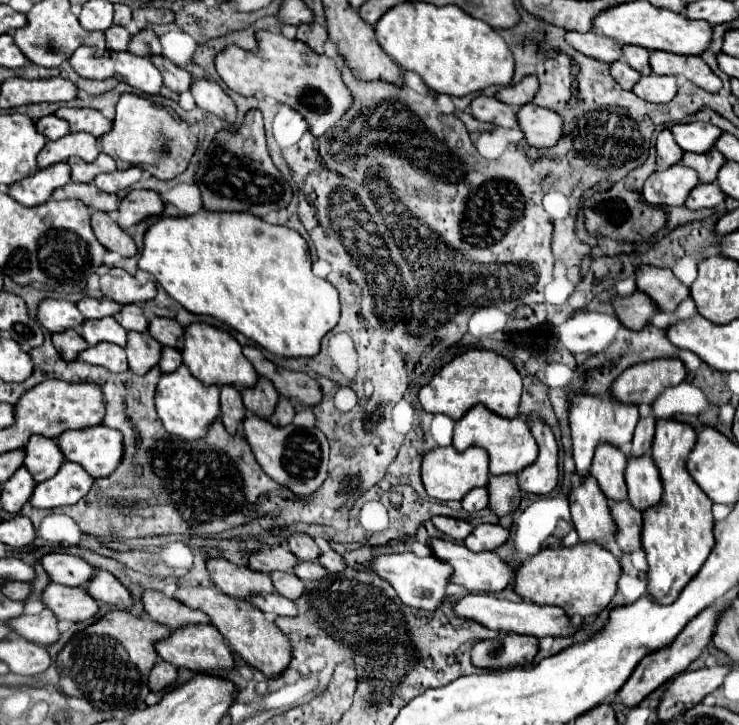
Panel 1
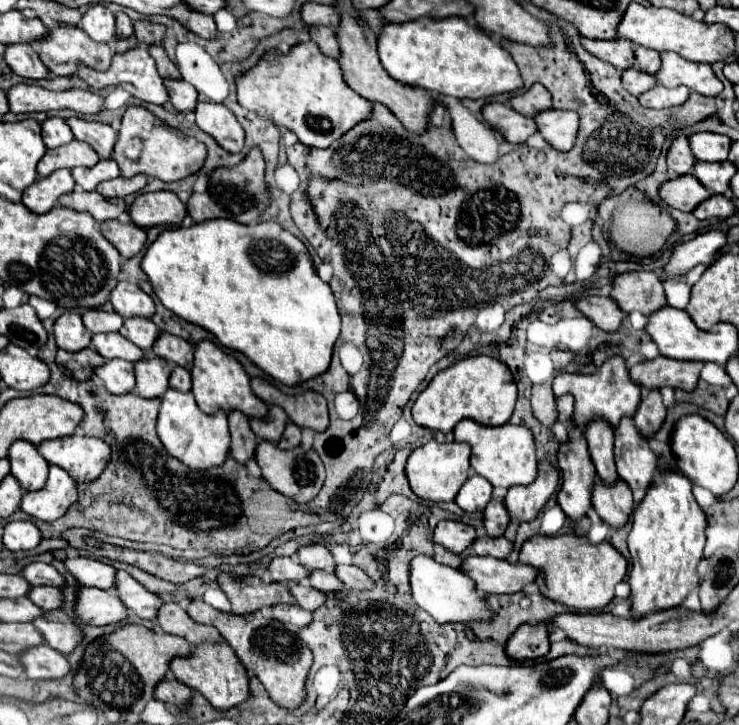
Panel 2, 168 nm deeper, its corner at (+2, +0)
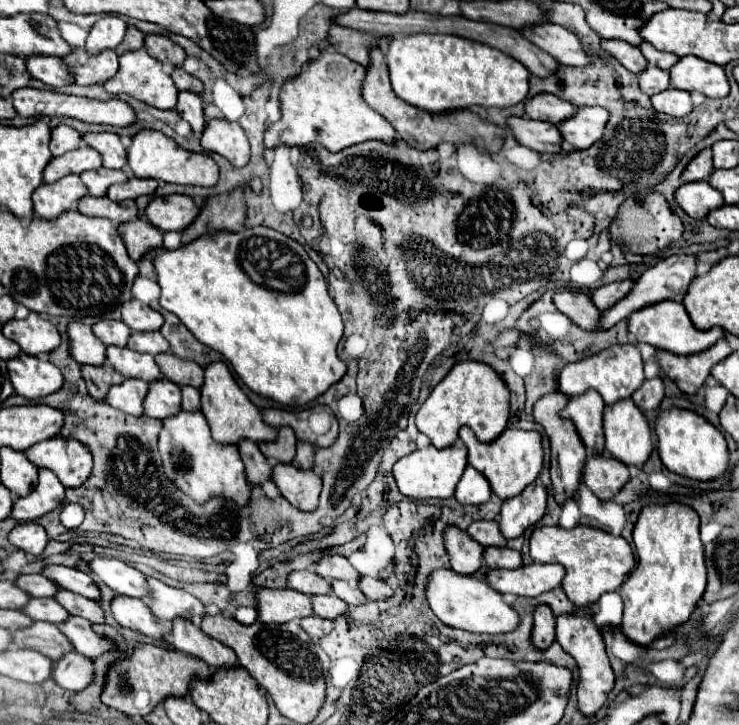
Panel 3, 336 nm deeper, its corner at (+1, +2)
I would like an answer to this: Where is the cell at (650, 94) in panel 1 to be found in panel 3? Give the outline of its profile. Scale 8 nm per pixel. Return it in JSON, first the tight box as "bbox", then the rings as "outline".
{"bbox":[651,88,693,118],"outline":[[[667,88],[665,92],[651,96],[651,102],[657,112],[663,112],[663,114],[669,114],[675,118],[683,118],[693,110],[693,102],[691,102],[689,92],[675,90],[675,88]]]}

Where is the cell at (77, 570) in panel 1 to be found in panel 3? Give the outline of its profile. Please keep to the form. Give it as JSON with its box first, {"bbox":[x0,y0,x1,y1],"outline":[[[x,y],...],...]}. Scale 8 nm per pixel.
{"bbox":[89,558,151,600],"outline":[[[95,558],[89,562],[89,566],[95,576],[99,576],[107,586],[117,590],[119,594],[135,596],[135,598],[143,598],[143,600],[151,598],[145,576],[139,570],[135,570],[133,566],[125,564],[123,560]]]}

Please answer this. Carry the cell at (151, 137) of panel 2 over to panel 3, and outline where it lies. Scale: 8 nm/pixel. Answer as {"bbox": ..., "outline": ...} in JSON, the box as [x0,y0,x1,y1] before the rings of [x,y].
{"bbox":[129,130,219,188],"outline":[[[141,130],[137,136],[133,136],[133,144],[129,148],[129,166],[137,178],[155,178],[171,184],[211,188],[219,180],[219,166],[213,162],[209,154],[191,154],[179,148],[171,138],[155,130]]]}

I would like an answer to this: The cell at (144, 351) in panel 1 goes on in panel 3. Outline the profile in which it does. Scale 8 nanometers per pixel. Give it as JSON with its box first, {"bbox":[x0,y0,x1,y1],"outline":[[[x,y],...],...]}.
{"bbox":[145,380,181,420],"outline":[[[159,380],[159,384],[149,384],[145,400],[145,416],[155,420],[167,420],[181,410],[181,390],[169,380]]]}

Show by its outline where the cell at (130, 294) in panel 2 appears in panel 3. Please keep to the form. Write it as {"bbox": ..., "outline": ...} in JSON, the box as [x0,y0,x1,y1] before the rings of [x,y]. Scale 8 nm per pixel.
{"bbox":[123,300,163,332],"outline":[[[131,300],[129,304],[123,304],[123,322],[133,330],[133,332],[155,332],[163,326],[163,316],[149,308],[147,304],[139,300]]]}

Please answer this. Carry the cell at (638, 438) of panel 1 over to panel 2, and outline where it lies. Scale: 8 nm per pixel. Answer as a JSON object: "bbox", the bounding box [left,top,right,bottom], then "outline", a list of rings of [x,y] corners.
{"bbox":[634,390,666,438],"outline":[[[652,390],[652,392],[646,392],[642,402],[640,402],[640,408],[638,408],[638,414],[634,414],[634,426],[636,430],[644,436],[644,438],[652,438],[658,428],[662,426],[666,418],[666,408],[662,404],[662,396],[658,390]]]}

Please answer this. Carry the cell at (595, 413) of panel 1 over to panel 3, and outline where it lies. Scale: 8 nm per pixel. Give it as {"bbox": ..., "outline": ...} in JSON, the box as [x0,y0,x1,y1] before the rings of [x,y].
{"bbox":[559,344,645,404],"outline":[[[619,344],[619,346],[609,346],[607,350],[571,362],[567,364],[561,372],[559,372],[559,388],[563,394],[567,396],[577,396],[583,394],[587,388],[595,388],[605,404],[613,404],[617,400],[629,398],[635,388],[639,388],[639,384],[643,384],[645,376],[643,376],[643,362],[641,362],[641,352],[637,350],[635,344]]]}

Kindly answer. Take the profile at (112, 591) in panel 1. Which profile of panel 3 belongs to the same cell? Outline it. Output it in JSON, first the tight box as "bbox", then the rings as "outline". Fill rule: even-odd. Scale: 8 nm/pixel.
{"bbox":[147,578,205,620],"outline":[[[147,578],[147,582],[149,582],[151,594],[153,594],[151,612],[157,618],[163,618],[163,620],[187,618],[187,620],[191,620],[193,616],[199,616],[199,618],[205,616],[205,606],[189,592],[171,588],[155,578]],[[191,610],[193,610],[193,616],[191,616]]]}

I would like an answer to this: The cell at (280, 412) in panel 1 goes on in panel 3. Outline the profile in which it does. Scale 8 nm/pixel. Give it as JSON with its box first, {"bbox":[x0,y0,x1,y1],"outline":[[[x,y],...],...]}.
{"bbox":[295,444,315,468],"outline":[[[297,444],[297,456],[295,456],[295,466],[297,468],[313,468],[315,460],[315,448],[311,444]]]}

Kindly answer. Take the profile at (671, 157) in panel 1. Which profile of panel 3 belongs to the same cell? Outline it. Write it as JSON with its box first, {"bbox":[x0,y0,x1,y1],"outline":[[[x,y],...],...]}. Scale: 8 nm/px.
{"bbox":[681,148,713,182],"outline":[[[705,148],[701,154],[697,154],[689,166],[685,168],[685,172],[681,174],[683,182],[701,182],[701,180],[709,180],[713,172],[713,154],[711,148]]]}

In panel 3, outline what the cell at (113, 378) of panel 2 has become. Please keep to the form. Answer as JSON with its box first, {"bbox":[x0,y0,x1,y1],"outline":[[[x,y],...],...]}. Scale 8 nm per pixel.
{"bbox":[107,380,149,416],"outline":[[[125,380],[123,386],[111,388],[107,394],[107,404],[129,416],[143,416],[143,400],[147,396],[147,388],[149,384],[143,384],[143,380]]]}

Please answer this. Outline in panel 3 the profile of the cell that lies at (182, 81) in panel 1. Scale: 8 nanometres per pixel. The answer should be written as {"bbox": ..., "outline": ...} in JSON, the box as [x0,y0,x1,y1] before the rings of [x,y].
{"bbox":[175,92,205,134],"outline":[[[179,92],[179,104],[175,108],[183,120],[187,120],[193,132],[201,134],[205,130],[205,116],[203,116],[203,102],[199,94],[193,92]]]}

